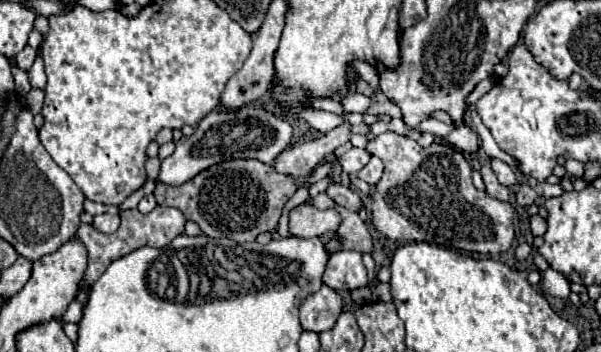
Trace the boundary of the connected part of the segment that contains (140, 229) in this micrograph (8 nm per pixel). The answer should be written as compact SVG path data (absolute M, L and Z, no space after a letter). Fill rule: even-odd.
M155 207L151 213L147 215L141 215L137 209L129 209L129 211L121 211L121 225L117 229L117 233L113 235L105 235L105 233L97 233L91 225L83 223L81 229L77 229L75 237L79 241L85 243L87 251L89 251L89 267L85 271L85 277L83 277L83 283L89 287L107 267L111 261L139 249L139 247L163 247L167 243L173 241L173 237L181 235L183 233L183 225L185 225L185 215L181 215L179 209L173 209L173 207Z

